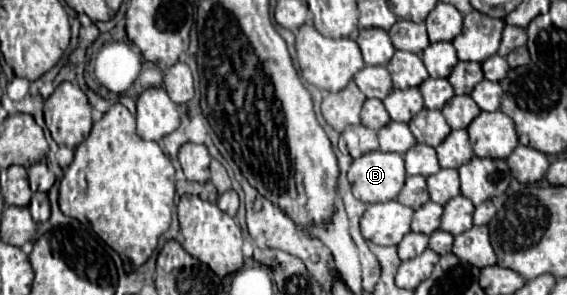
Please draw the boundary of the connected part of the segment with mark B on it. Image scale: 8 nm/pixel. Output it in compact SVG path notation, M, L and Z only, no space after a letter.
M368 152L356 158L348 170L354 196L366 204L394 200L404 178L404 158L398 152Z

